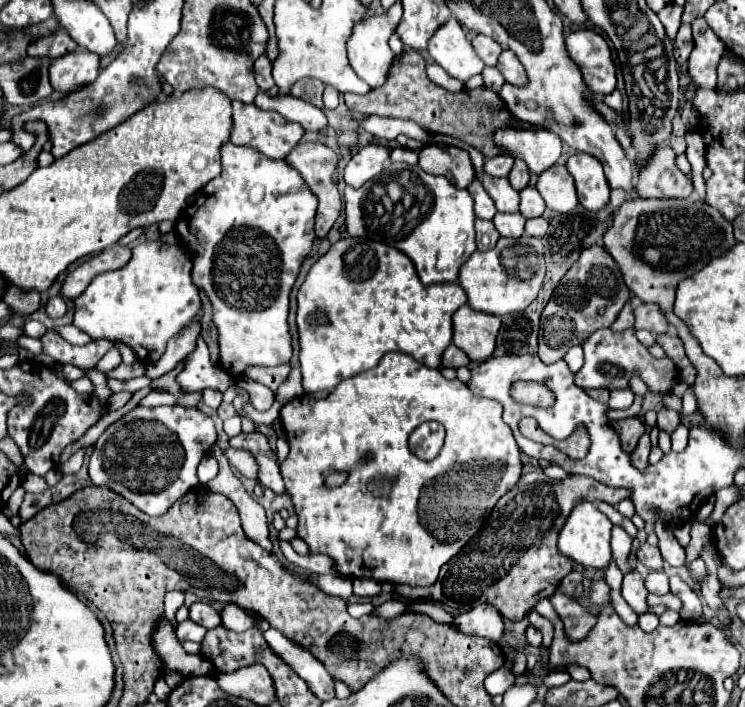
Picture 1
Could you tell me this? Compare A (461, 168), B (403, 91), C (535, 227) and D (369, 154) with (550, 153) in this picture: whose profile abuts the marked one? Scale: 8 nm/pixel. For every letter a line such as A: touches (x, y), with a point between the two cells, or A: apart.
A: apart
B: touches (512, 126)
C: apart
D: apart

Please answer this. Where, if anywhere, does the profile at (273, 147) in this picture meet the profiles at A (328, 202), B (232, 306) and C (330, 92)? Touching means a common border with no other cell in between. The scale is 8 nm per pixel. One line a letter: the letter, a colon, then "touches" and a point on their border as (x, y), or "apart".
A: touches (291, 150)
B: touches (257, 149)
C: apart

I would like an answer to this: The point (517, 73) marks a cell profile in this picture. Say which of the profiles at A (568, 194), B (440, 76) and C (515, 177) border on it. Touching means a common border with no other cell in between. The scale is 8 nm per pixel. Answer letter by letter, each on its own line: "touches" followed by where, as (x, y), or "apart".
A: apart
B: apart
C: apart

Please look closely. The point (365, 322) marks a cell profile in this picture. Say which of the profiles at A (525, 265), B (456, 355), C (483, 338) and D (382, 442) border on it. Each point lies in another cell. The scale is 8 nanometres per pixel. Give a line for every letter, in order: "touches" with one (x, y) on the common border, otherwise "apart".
A: touches (463, 290)
B: touches (443, 352)
C: touches (452, 321)
D: touches (380, 361)

